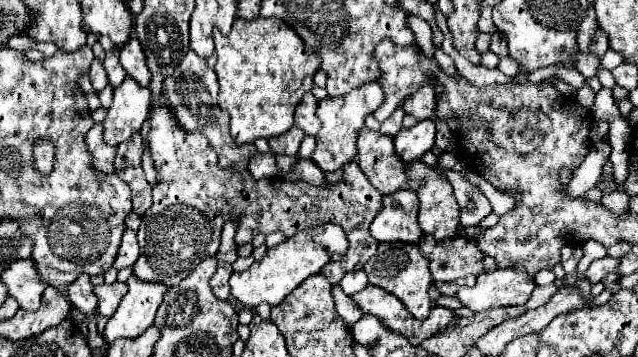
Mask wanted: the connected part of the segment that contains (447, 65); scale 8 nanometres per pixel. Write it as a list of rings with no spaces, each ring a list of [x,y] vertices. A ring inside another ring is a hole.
[[[434,45],[434,48],[435,58],[442,69],[449,75],[454,75],[457,73],[458,71],[454,61],[448,55],[446,55],[441,48],[438,48],[436,45]]]

